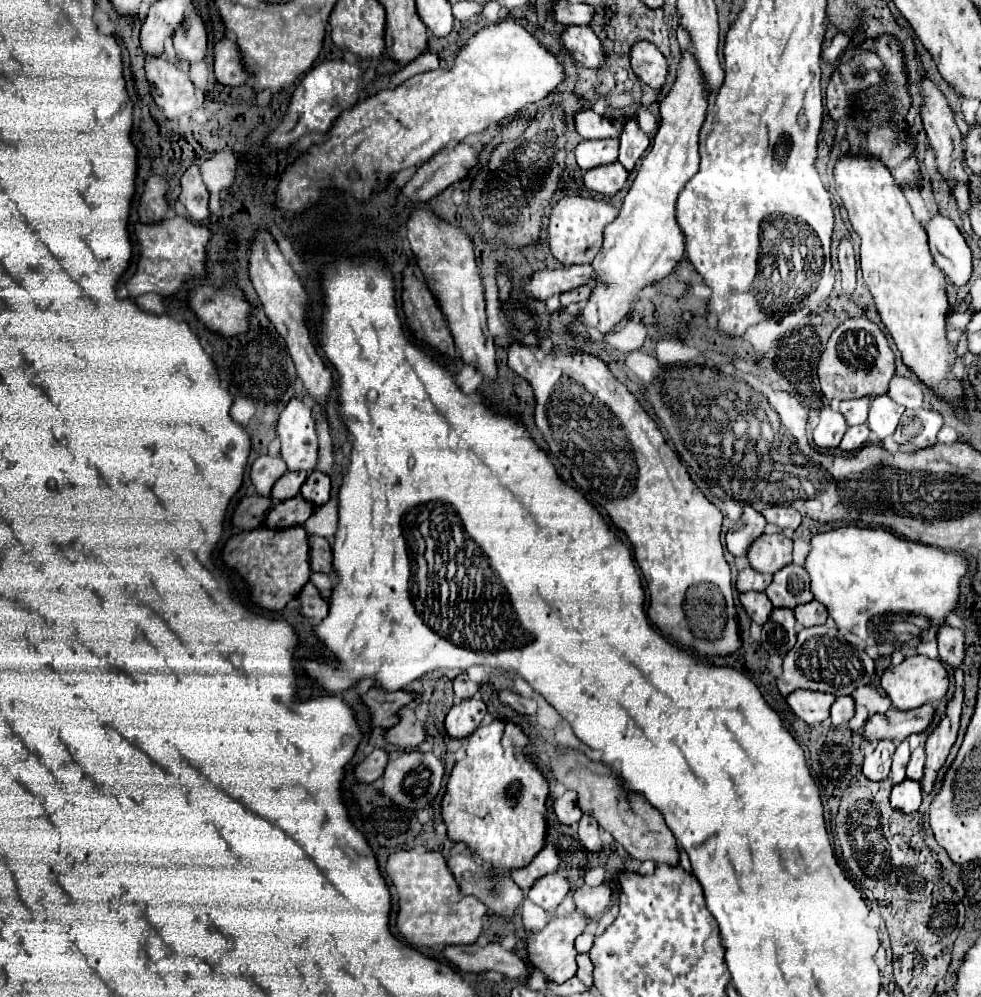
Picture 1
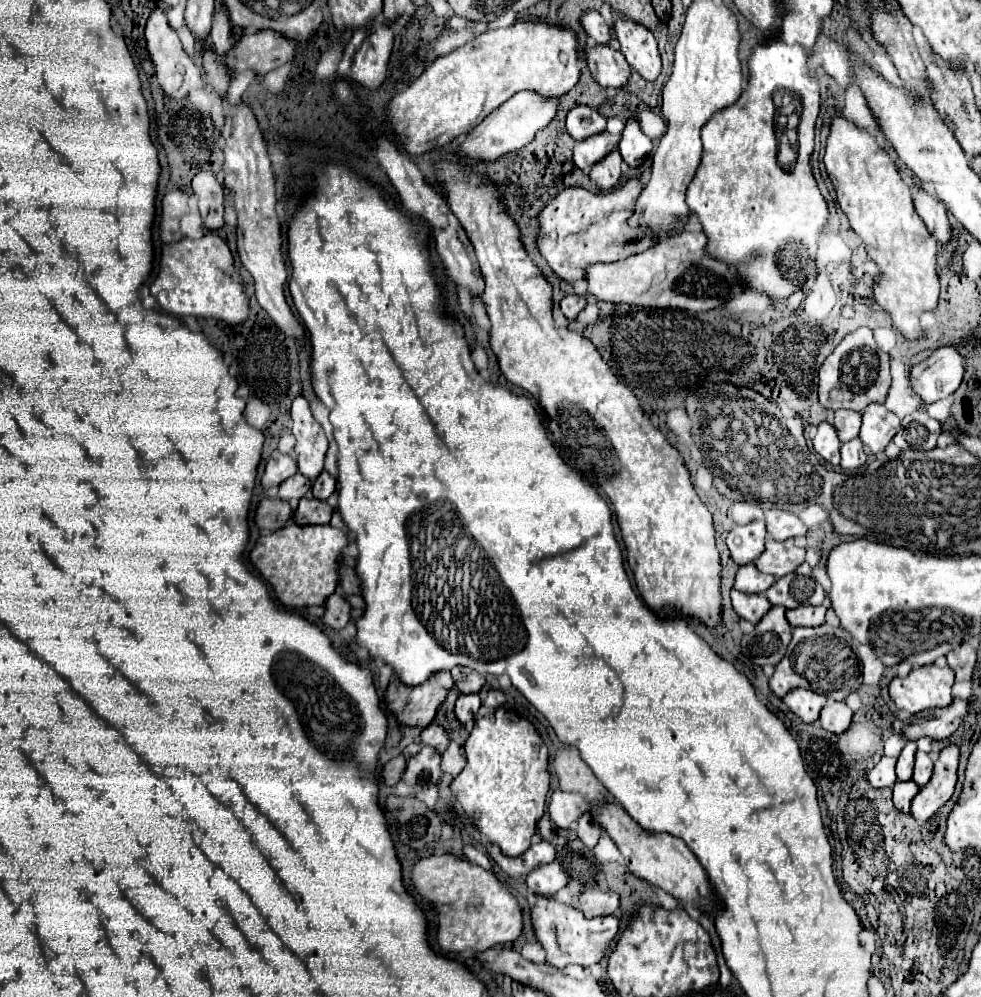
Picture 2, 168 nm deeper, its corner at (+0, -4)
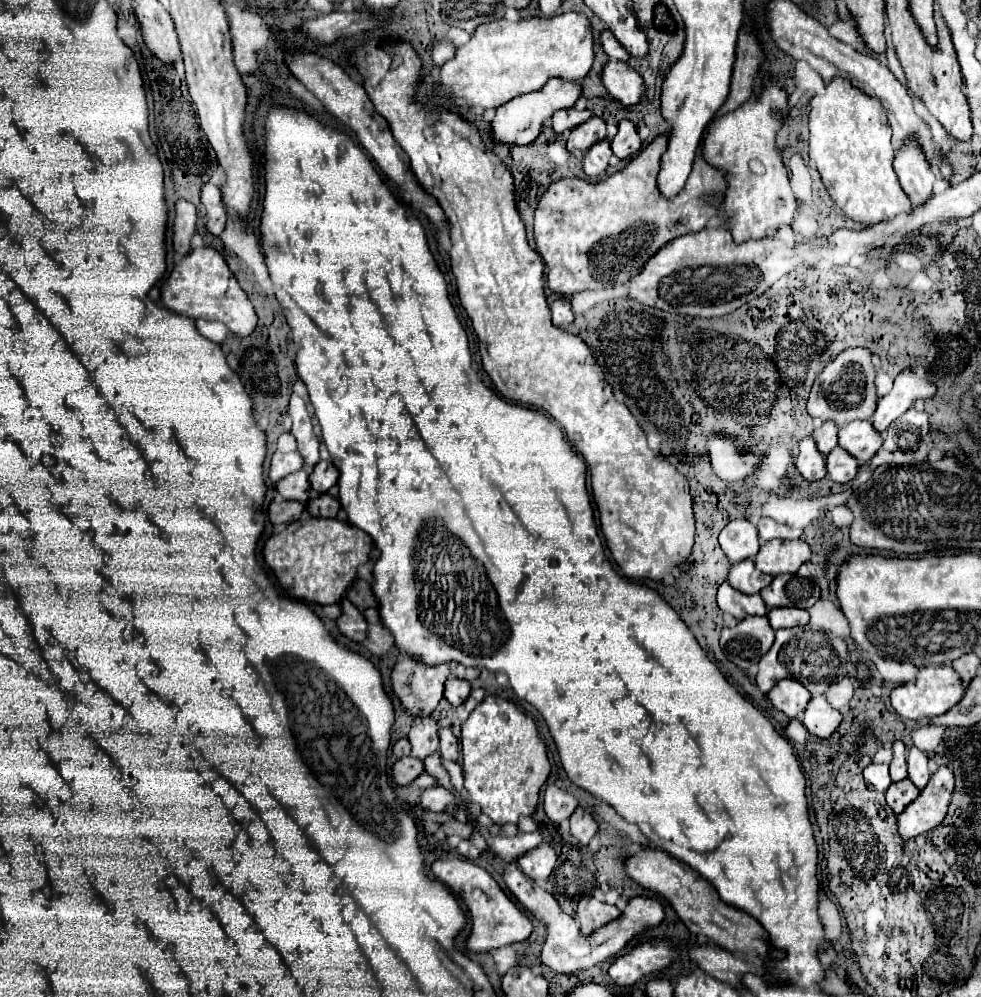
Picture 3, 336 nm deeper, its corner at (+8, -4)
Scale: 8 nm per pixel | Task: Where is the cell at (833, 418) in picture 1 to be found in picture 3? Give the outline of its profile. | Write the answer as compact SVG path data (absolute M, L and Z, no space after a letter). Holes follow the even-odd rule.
M804 438L800 442L800 452L796 456L796 470L802 476L802 480L806 482L814 482L814 480L822 480L826 476L826 458L814 448L814 440Z

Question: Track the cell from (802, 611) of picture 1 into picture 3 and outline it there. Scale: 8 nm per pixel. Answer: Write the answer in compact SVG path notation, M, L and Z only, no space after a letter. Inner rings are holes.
M772 608L768 610L768 622L774 630L780 628L792 628L792 626L806 626L810 616L808 610L800 610L800 608Z

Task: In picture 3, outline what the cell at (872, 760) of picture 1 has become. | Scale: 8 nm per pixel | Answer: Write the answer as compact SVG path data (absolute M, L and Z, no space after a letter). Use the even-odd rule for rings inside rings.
M870 764L864 768L864 780L866 780L866 786L870 790L876 790L876 792L886 792L888 786L892 784L892 778L888 774L888 764Z

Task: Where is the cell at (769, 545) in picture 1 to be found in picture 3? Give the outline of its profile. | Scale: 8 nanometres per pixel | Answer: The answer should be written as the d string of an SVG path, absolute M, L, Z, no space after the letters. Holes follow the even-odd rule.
M770 540L766 542L758 556L756 556L756 568L766 574L794 574L800 564L810 560L810 546L802 540Z

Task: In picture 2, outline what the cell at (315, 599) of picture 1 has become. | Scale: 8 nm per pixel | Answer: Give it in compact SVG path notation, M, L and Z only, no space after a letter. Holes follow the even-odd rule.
M334 592L330 598L326 598L324 608L326 608L326 612L322 616L324 624L338 630L350 622L350 604L342 598L340 592Z

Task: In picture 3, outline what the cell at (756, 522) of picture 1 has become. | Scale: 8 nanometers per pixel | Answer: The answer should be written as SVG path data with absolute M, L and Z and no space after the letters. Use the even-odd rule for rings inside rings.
M746 518L732 520L720 532L720 546L732 564L742 562L746 558L754 558L760 548L756 526Z

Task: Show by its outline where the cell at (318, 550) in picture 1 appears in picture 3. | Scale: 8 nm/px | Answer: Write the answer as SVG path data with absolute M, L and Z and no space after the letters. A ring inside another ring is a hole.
M358 580L358 582L348 590L346 598L348 598L354 606L358 606L360 610L366 610L366 608L378 608L378 600L376 600L376 596L372 594L370 584L364 582L364 580Z

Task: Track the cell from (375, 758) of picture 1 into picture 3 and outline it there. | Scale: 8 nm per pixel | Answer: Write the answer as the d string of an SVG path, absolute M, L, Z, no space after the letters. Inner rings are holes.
M404 756L394 762L392 766L392 778L398 786L406 786L412 780L416 780L424 772L424 762L414 756Z

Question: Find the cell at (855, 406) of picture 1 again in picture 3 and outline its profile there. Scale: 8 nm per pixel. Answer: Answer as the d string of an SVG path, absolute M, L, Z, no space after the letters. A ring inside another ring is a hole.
M824 422L818 430L812 432L812 438L816 442L818 452L822 452L824 456L828 456L836 448L836 444L838 444L838 428L836 428L836 424Z

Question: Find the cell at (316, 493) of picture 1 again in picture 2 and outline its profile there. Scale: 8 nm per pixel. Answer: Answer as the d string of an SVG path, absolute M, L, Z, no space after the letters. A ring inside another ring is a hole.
M322 472L314 482L312 482L312 494L314 498L318 500L328 500L328 496L336 490L336 480L328 474L328 472Z

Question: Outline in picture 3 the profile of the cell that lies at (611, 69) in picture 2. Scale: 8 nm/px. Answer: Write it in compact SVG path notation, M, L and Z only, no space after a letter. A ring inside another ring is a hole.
M610 60L604 66L602 80L608 92L624 106L634 106L646 98L646 86L642 76L628 64L618 64Z

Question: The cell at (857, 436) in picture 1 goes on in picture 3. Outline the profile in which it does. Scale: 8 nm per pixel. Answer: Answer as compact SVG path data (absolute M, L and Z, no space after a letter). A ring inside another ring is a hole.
M834 448L826 456L826 472L834 482L846 484L856 476L858 462L854 462L852 456L846 456L846 452L842 452L842 448Z

